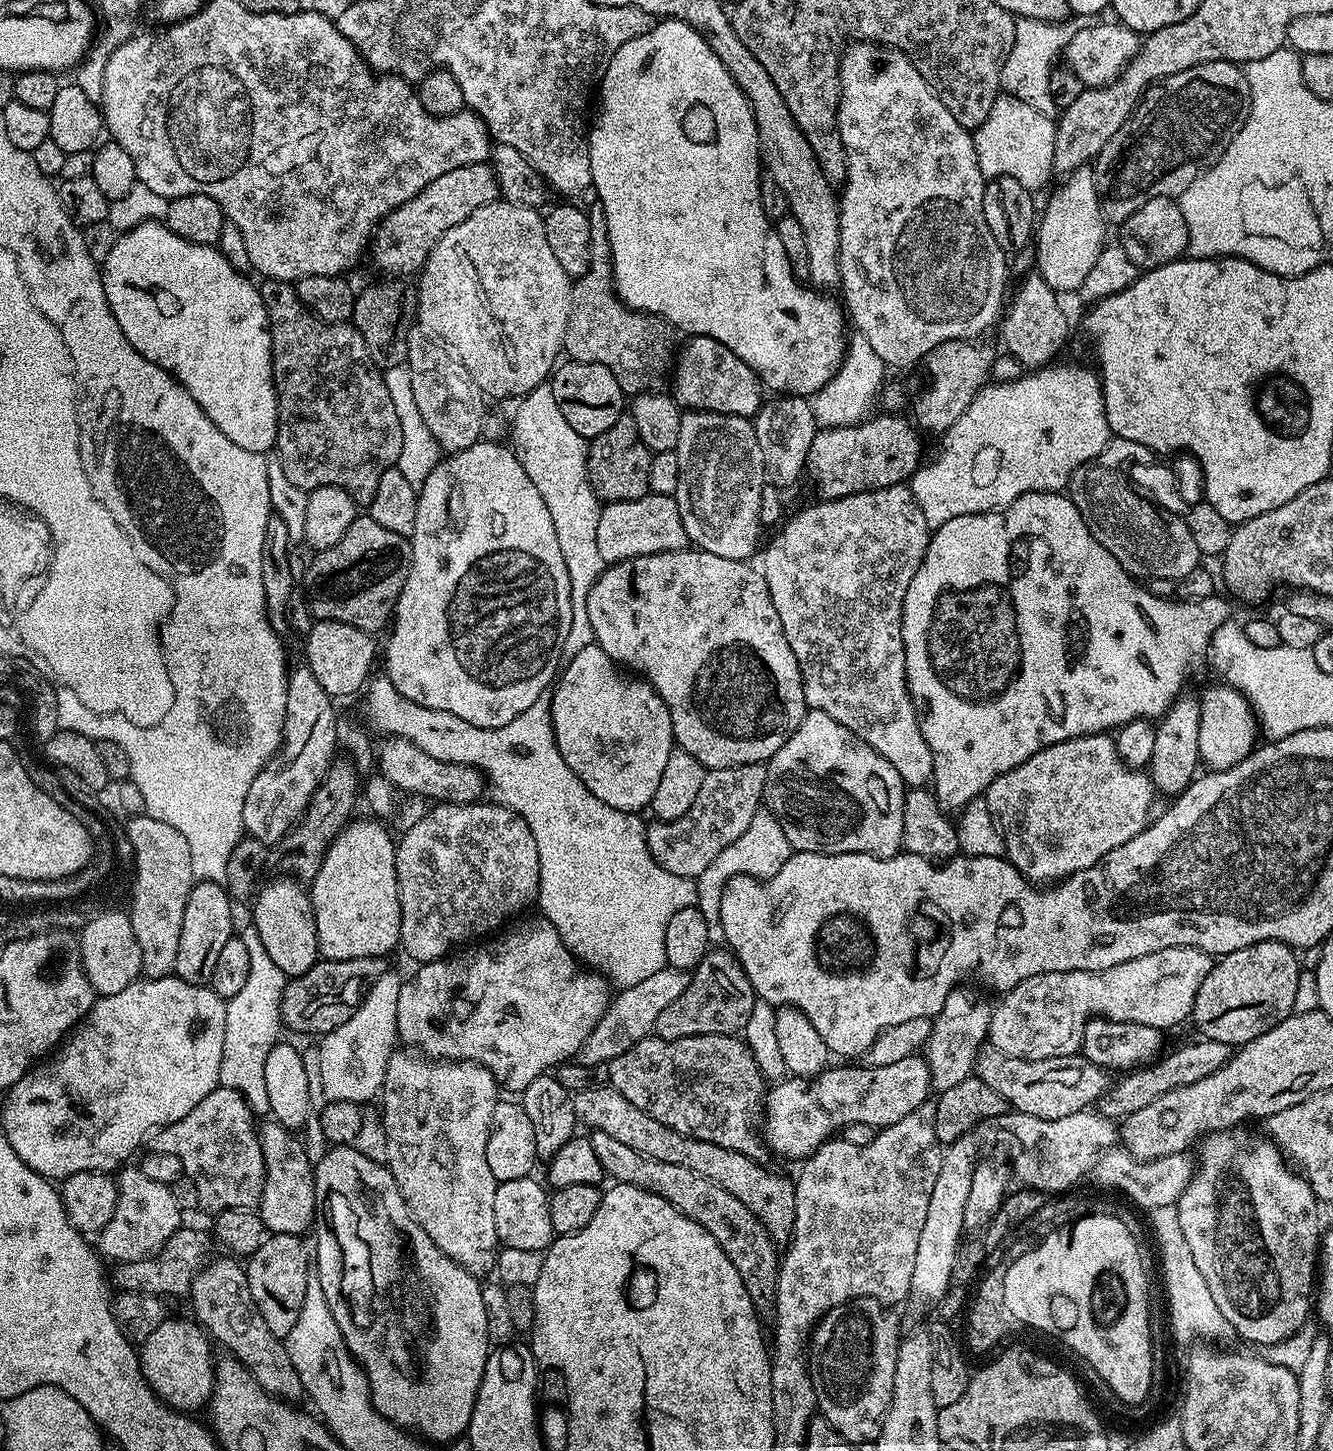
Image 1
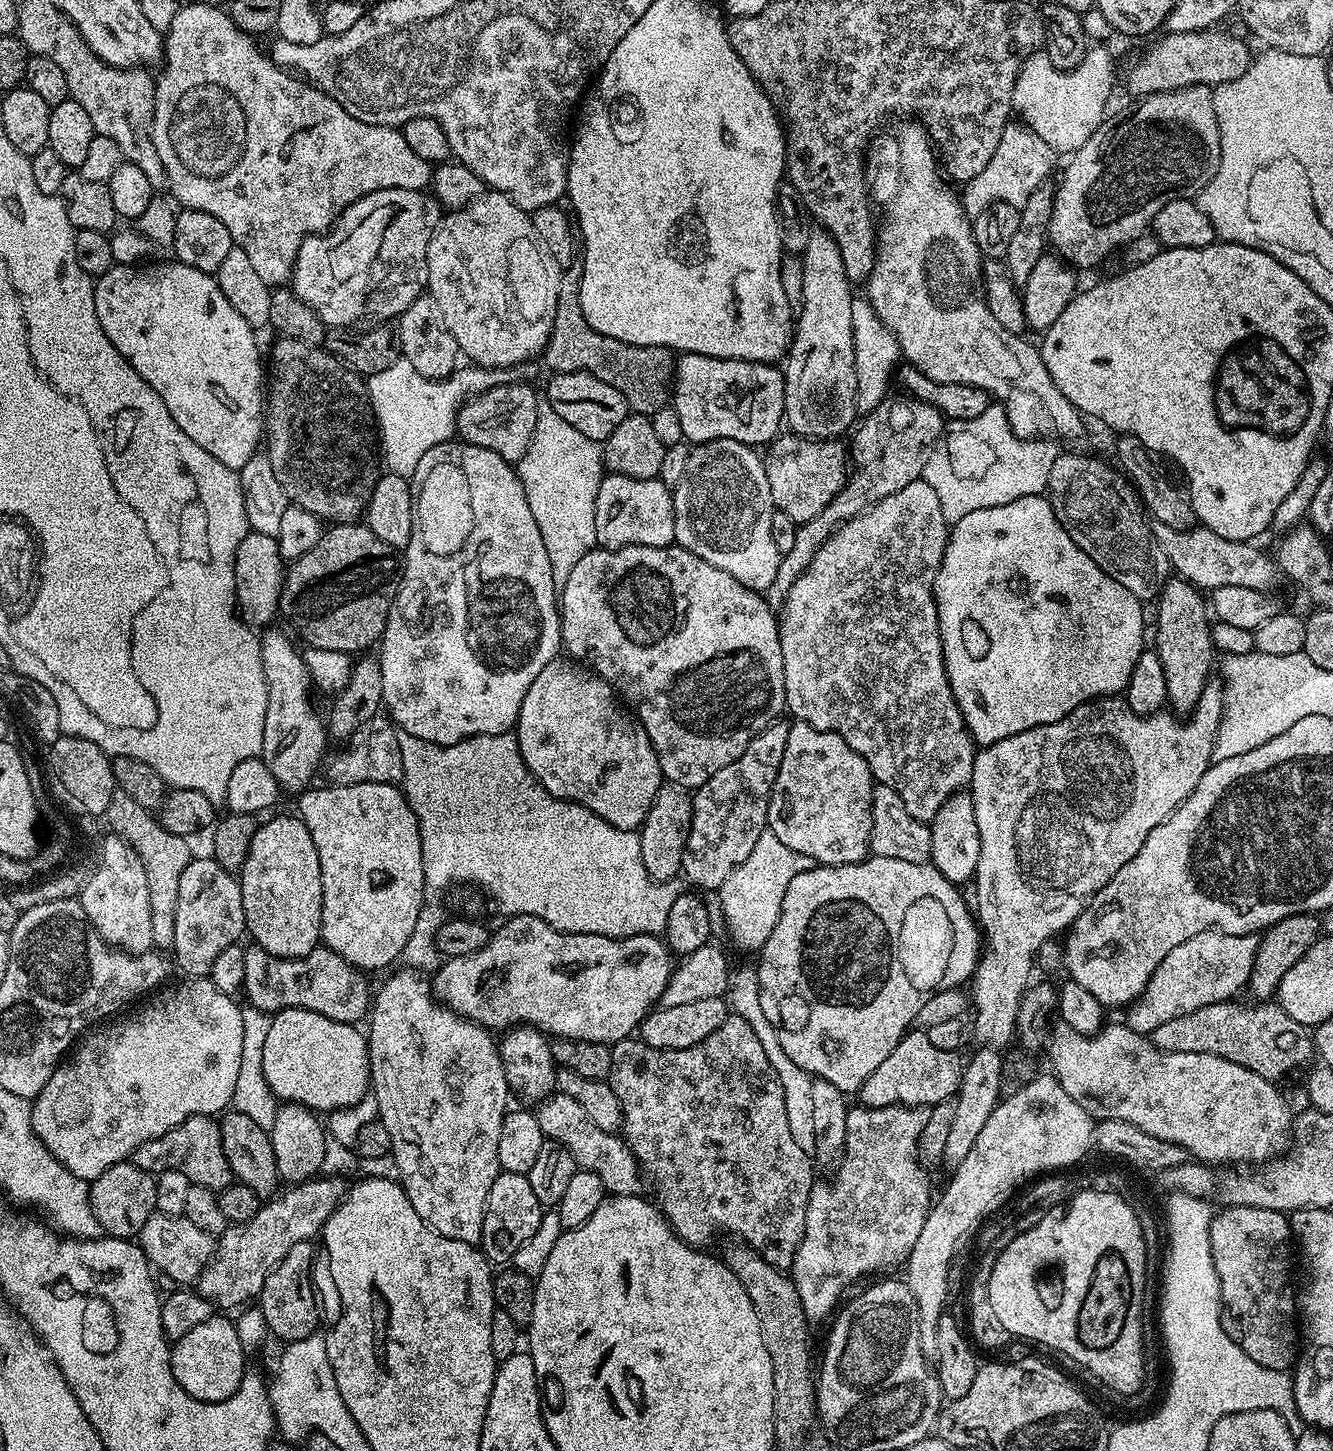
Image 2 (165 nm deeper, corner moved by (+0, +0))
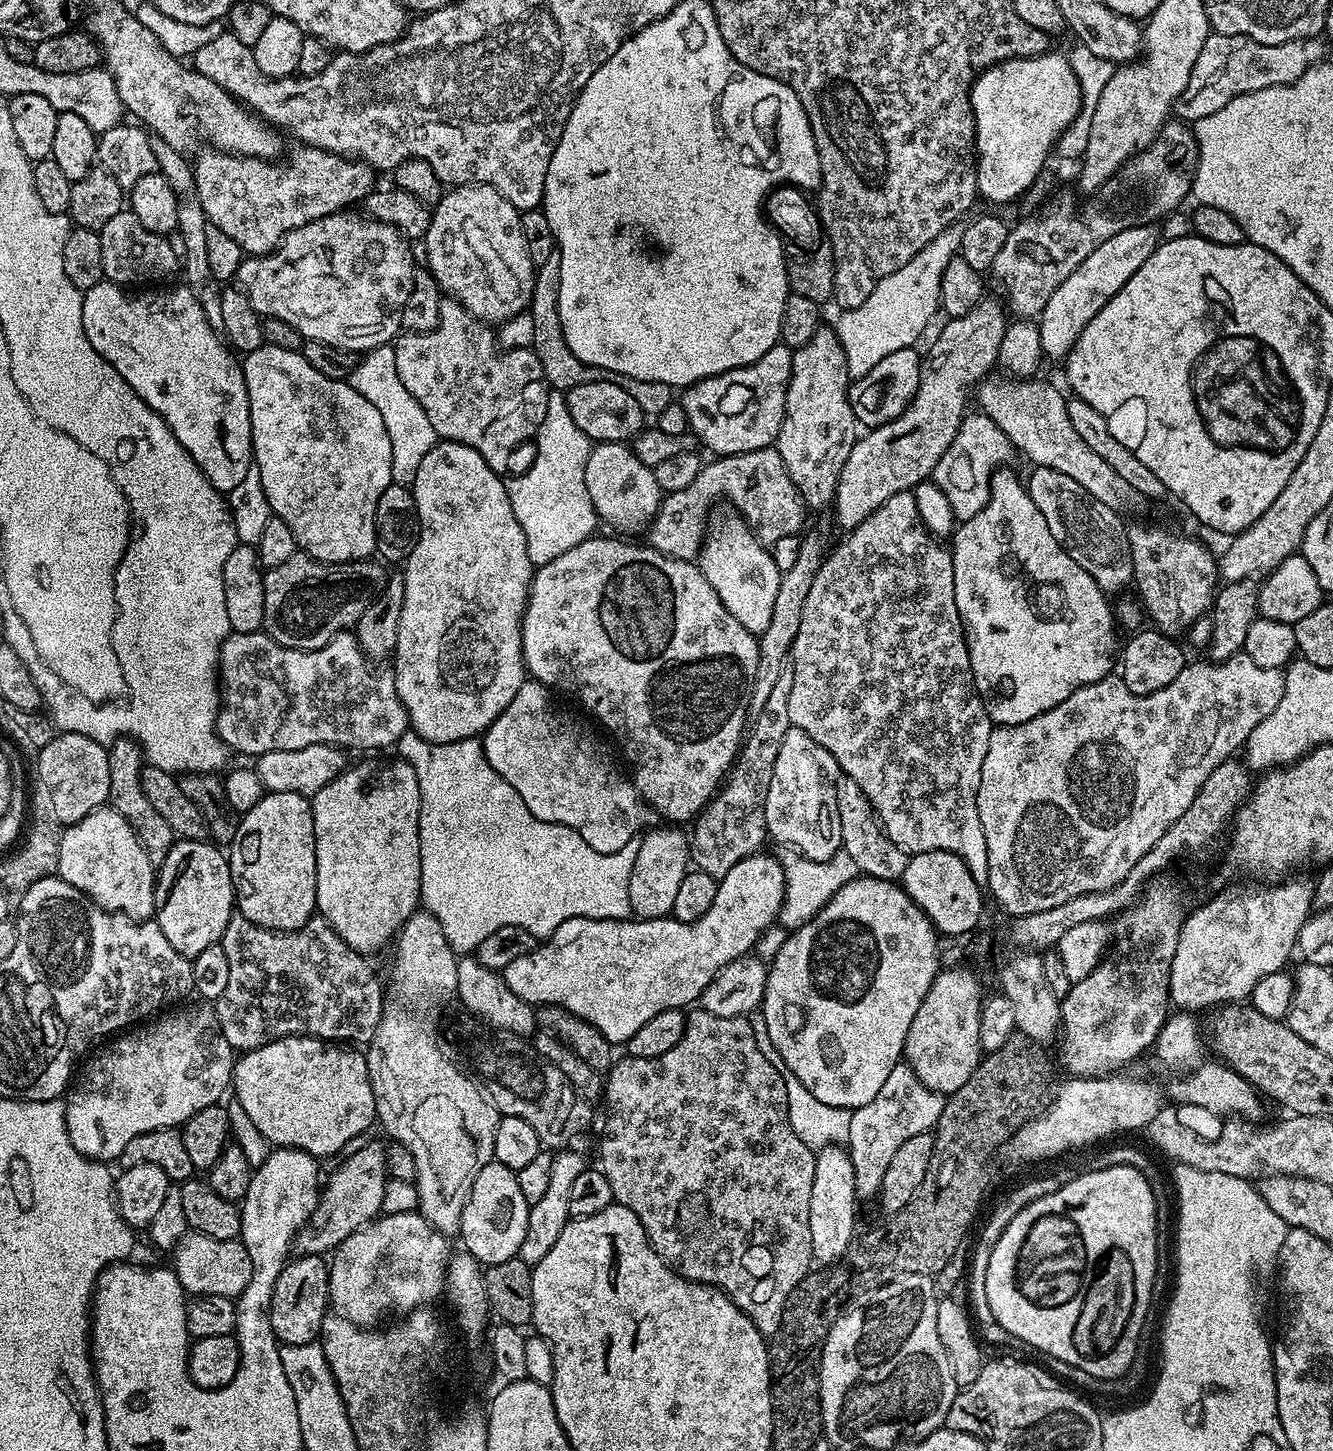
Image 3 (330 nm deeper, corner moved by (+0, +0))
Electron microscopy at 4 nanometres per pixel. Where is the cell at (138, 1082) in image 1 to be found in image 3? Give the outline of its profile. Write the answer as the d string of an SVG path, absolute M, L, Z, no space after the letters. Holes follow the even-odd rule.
M204 1002L196 1003L200 1004L193 1008L177 1007L165 1011L156 1018L161 1020L141 1023L109 1039L101 1052L93 1051L87 1057L88 1065L79 1069L78 1079L69 1087L64 1100L66 1130L74 1150L89 1156L91 1160L116 1162L122 1150L126 1150L126 1146L132 1139L138 1138L138 1134L159 1128L179 1129L184 1121L196 1116L198 1110L206 1110L206 1106L221 1103L220 1095L229 1091L232 1082L234 1050L222 1034L215 1007Z

